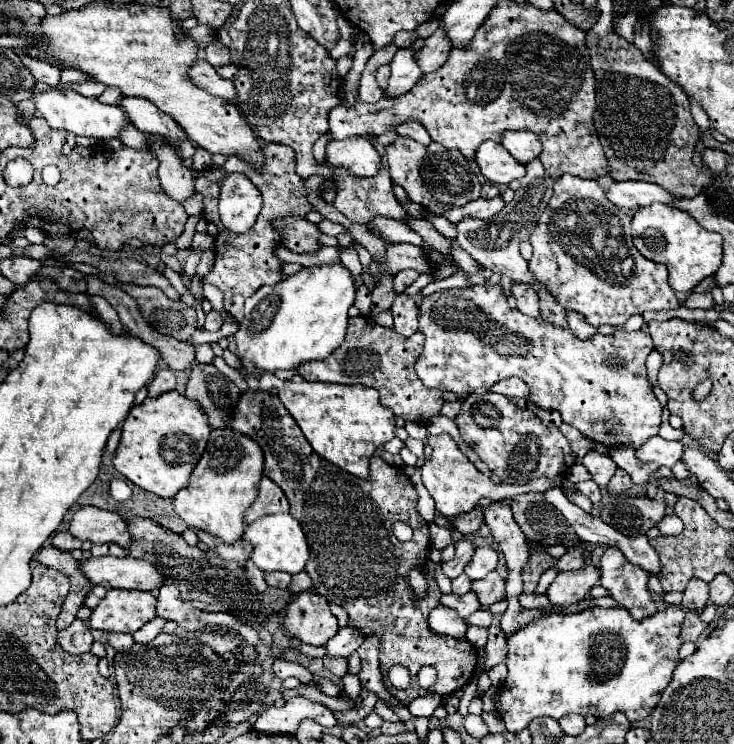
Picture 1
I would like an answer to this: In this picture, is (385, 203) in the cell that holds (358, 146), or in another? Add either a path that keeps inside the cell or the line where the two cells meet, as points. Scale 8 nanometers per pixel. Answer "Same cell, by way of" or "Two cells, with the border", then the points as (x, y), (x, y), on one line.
Two cells, with the border (327, 165), (333, 166), (335, 169), (347, 170), (351, 177), (369, 178), (378, 174), (381, 168), (381, 158), (378, 151), (365, 136)

